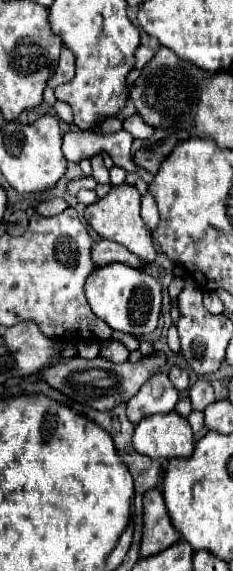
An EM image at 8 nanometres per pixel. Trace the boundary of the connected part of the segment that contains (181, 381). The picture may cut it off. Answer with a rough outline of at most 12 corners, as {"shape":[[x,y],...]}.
{"shape":[[170,370],[170,380],[180,392],[188,388],[188,372]]}

